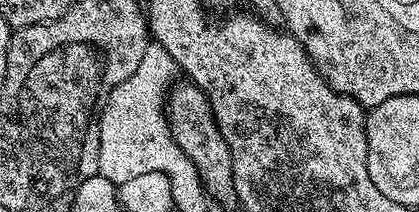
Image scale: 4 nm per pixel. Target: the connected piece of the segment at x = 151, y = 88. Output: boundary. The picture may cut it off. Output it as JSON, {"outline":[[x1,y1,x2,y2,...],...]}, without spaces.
{"outline":[[152,46,144,50,144,58,140,58,140,66,136,66,136,70,132,70,132,74,124,78,120,86,110,91,108,102,101,105,98,116,98,137,100,138,98,171,101,176,108,178,116,186,129,182,132,178,139,177,140,174,149,174,153,171,159,171,172,181,175,181,178,176,185,177,187,173,197,171,196,166,188,164,180,146,176,146,164,111,164,101,175,83,174,75,179,75,179,72,178,63,172,58,172,54,168,54,168,50]]}

